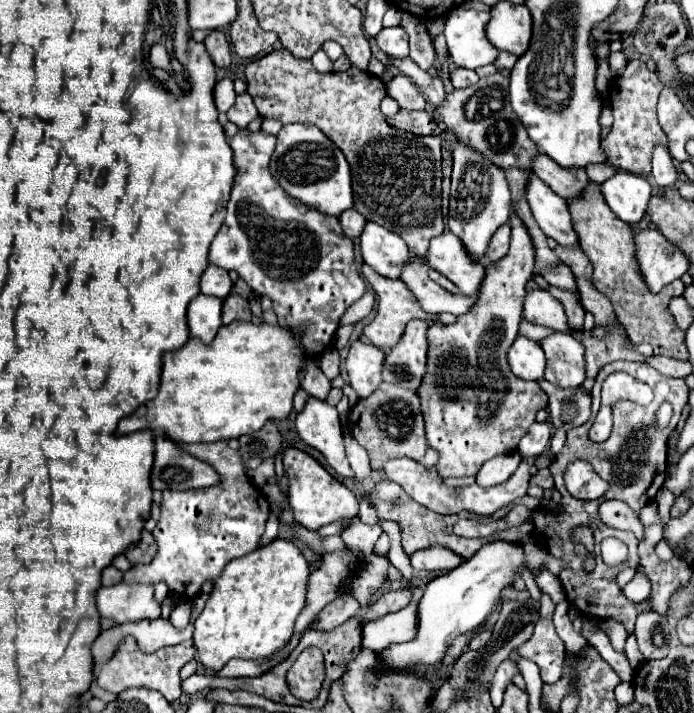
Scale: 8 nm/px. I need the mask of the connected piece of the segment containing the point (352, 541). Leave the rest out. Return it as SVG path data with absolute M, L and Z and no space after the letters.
M353 522L347 530L343 530L341 538L345 540L349 550L363 554L363 556L369 556L381 534L383 534L381 526L367 526L363 522Z

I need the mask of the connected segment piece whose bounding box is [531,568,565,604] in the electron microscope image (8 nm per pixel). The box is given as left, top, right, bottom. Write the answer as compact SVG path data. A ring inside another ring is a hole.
M545 568L533 570L531 574L533 574L533 578L535 578L537 586L539 586L543 592L547 592L555 604L557 604L559 600L565 600L565 592L563 592L563 588L561 588L561 584L559 584L559 578L557 578L557 576L553 576L551 572L547 572Z

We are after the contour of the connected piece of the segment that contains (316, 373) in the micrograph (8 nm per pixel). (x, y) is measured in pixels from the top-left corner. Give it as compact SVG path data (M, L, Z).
M307 360L307 368L305 372L301 374L301 388L303 390L309 390L311 396L319 398L319 400L325 400L329 390L331 390L331 382L327 380L327 376L315 366L313 360Z

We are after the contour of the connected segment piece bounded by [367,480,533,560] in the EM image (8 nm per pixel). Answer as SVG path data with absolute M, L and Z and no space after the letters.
M381 480L375 490L371 492L371 498L367 498L375 510L377 510L377 518L379 520L393 520L401 526L401 544L405 548L407 554L413 554L417 550L423 550L423 548L431 548L431 546L443 546L455 554L459 554L461 558L471 558L481 546L489 544L489 542L497 542L497 540L507 540L507 542L521 542L525 544L533 532L533 524L527 522L527 524L521 524L519 528L511 528L511 530L505 530L505 532L499 532L491 538L477 538L477 540L467 540L467 538L459 538L453 534L453 524L457 520L457 516L439 516L427 508L423 508L419 502L415 502L411 496L407 496L407 492L403 492L403 488L399 484L393 484L389 480Z

